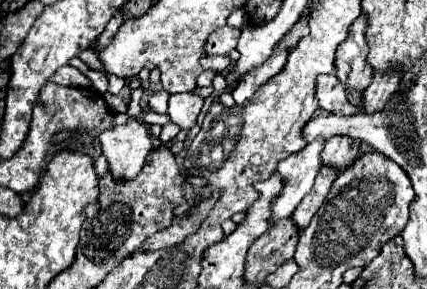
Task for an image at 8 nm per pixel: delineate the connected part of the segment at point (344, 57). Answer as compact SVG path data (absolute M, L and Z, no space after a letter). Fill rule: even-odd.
M359 17L351 25L347 39L337 47L335 53L337 79L347 87L347 91L355 91L359 95L363 95L373 81L373 69L367 63L365 29L367 29L367 21Z

